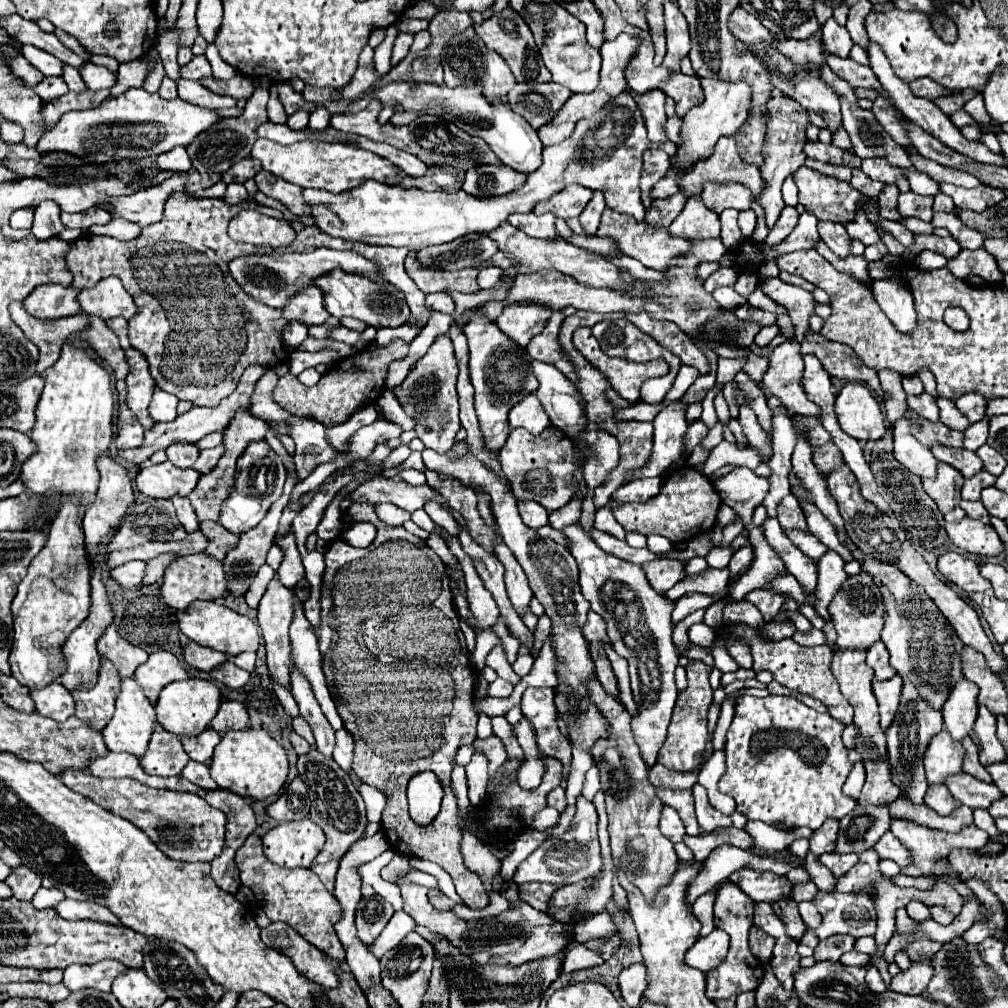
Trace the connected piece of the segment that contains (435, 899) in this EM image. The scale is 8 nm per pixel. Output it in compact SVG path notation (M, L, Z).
M429 889L429 901L435 905L435 909L439 911L449 911L453 907L453 901L449 897L445 897L439 889Z

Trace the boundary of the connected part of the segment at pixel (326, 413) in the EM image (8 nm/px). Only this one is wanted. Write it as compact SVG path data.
M393 341L389 347L383 347L383 349L377 345L369 345L361 353L355 353L353 357L343 359L339 363L339 369L323 375L319 385L315 387L305 387L299 383L299 379L293 373L287 373L279 377L279 383L273 389L273 401L279 403L289 413L317 419L325 423L325 427L335 427L339 423L345 423L357 409L365 407L367 403L373 403L375 397L381 395L385 385L387 365L393 359L401 359L405 355L407 355L407 343L403 341Z

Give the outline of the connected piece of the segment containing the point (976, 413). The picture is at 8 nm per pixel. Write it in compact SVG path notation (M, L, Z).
M965 393L963 397L959 397L955 401L955 405L971 423L977 423L985 417L987 403L983 401L983 395L979 395L979 393Z

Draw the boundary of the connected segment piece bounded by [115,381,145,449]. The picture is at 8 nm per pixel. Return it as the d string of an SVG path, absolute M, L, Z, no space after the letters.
M117 381L117 391L119 391L119 435L115 443L119 449L133 449L143 445L145 429L137 421L135 413L125 405L125 395L127 395L125 381Z

